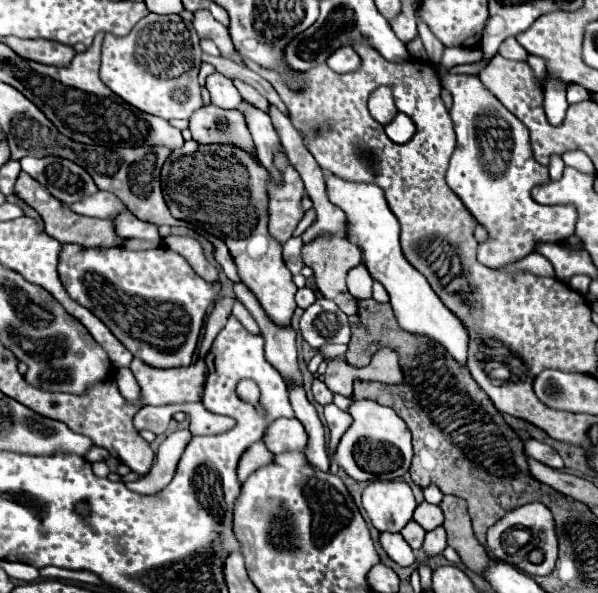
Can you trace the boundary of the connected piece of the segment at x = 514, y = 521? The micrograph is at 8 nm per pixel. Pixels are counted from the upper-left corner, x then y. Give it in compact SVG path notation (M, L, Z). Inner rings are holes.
M529 503L529 505L523 505L523 507L517 507L513 511L509 511L505 517L501 517L489 531L487 531L487 547L489 547L489 553L493 553L495 559L499 561L507 561L511 565L517 565L517 569L525 571L527 575L549 575L555 567L555 561L558 559L558 539L555 535L555 527L553 527L553 517L551 517L551 511L543 505L543 503ZM509 529L527 529L529 535L531 535L531 541L529 545L525 545L523 549L515 551L513 555L507 555L503 553L503 533L507 533ZM533 549L541 549L543 551L543 561L539 565L531 563L529 561L529 553Z

